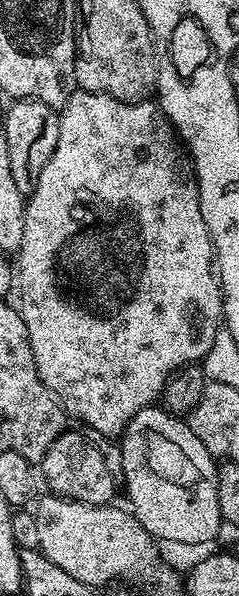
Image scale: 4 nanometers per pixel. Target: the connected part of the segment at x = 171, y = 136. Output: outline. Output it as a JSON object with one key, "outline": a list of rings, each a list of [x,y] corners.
{"outline":[[[78,89],[61,108],[56,153],[52,153],[48,165],[44,165],[44,173],[40,173],[36,189],[26,200],[24,241],[16,253],[16,287],[22,290],[20,310],[28,329],[36,369],[46,388],[62,404],[62,410],[71,420],[79,419],[83,428],[91,427],[111,437],[121,436],[136,413],[159,402],[162,390],[175,371],[204,359],[223,322],[222,289],[216,274],[214,243],[200,213],[198,179],[194,176],[191,160],[157,102],[125,103],[111,95]]]}

